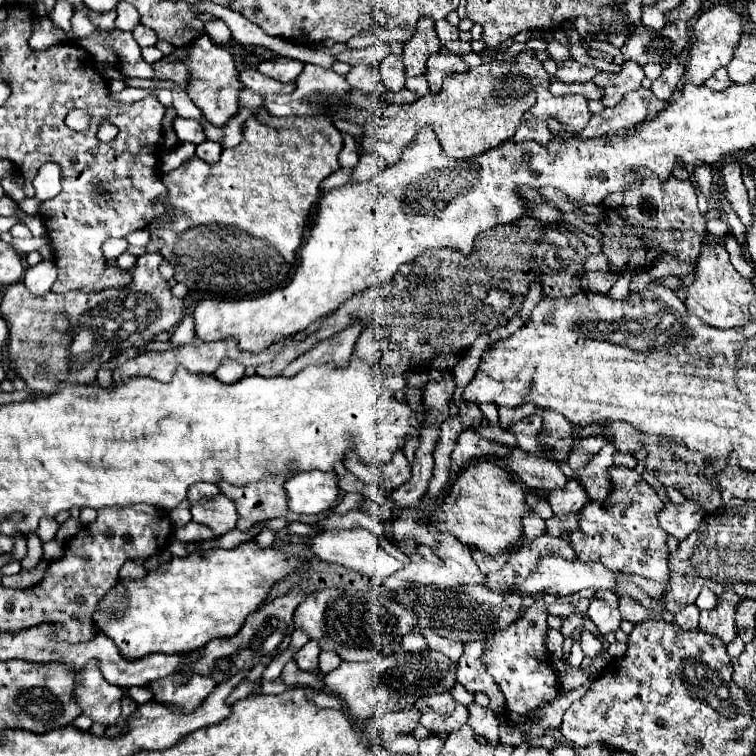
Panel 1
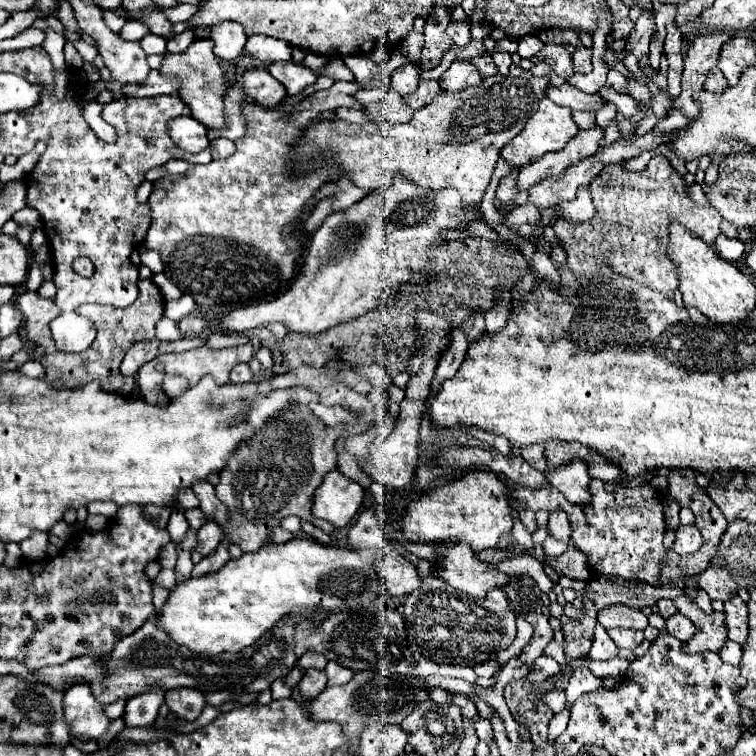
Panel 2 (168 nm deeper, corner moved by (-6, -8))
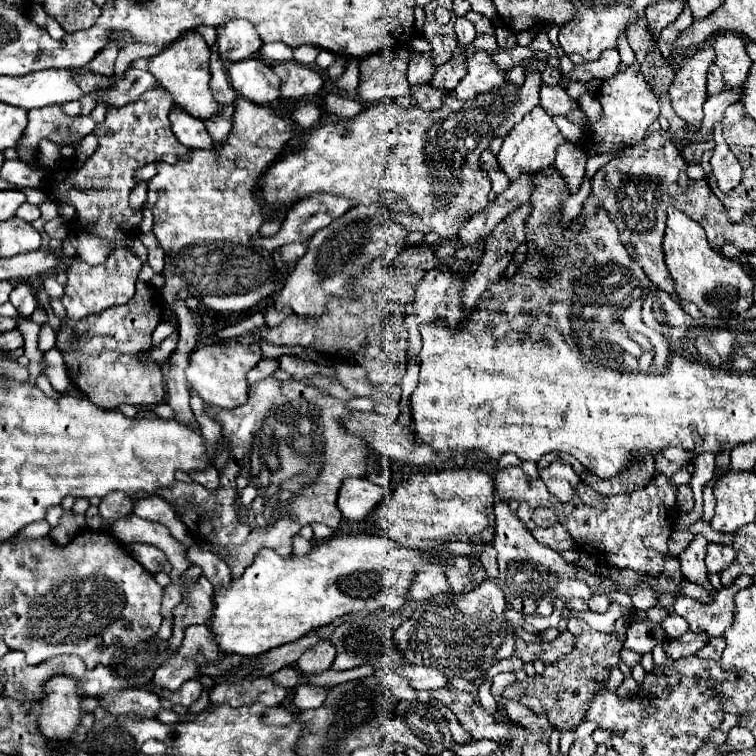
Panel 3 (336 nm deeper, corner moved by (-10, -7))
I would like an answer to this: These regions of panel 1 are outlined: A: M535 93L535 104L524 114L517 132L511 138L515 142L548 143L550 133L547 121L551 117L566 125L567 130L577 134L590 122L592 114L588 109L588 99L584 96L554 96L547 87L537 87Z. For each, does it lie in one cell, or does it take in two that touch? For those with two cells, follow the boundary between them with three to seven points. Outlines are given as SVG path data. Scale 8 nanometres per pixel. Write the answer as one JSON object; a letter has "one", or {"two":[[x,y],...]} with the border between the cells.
{"A":"one"}

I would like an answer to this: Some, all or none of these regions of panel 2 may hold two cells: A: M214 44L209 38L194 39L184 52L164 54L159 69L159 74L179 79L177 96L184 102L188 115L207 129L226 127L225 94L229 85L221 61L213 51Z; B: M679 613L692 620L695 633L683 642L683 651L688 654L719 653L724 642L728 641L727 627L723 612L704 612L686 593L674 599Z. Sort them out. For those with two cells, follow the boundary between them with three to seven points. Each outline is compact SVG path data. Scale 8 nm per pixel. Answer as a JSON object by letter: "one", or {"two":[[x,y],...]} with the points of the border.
{"A":"one","B":"one"}

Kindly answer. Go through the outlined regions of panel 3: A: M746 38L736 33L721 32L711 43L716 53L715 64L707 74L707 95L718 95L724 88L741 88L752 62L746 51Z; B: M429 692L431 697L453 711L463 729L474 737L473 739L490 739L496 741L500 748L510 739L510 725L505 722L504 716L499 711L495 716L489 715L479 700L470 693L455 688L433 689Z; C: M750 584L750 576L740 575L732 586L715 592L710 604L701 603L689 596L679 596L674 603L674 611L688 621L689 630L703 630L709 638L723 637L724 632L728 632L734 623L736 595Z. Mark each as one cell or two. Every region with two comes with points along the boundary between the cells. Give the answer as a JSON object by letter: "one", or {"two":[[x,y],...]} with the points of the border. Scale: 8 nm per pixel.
{"A":{"two":[[716,64],[723,77],[725,87]]},"B":"one","C":"one"}

